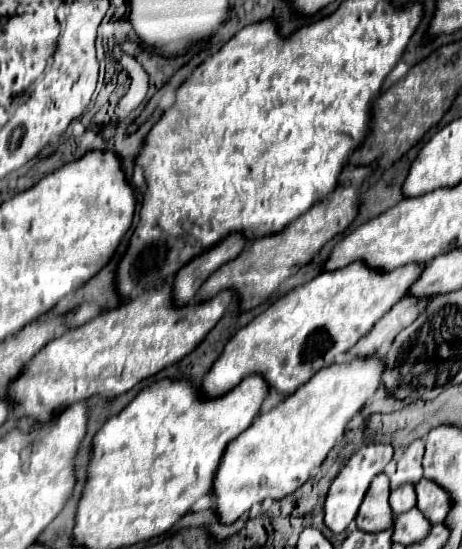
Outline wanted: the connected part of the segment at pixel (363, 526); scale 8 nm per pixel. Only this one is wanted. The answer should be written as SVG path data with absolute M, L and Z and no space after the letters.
M382 473L374 483L370 483L370 491L366 491L366 499L356 515L356 525L360 531L378 533L392 527L392 509L388 503L390 497L390 481Z

